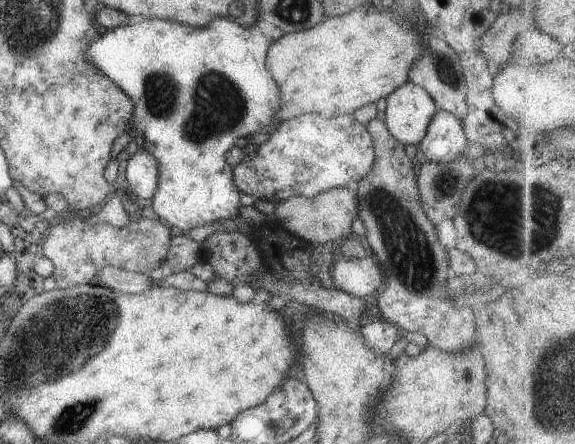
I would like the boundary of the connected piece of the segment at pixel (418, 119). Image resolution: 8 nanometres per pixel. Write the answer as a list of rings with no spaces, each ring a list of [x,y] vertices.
[[[407,81],[386,96],[385,122],[404,145],[418,145],[438,111],[433,97],[418,84]]]

